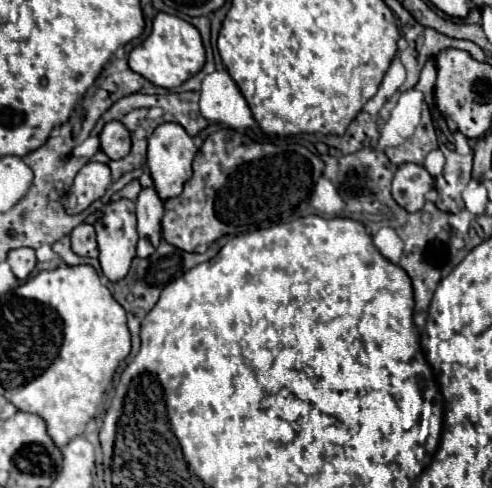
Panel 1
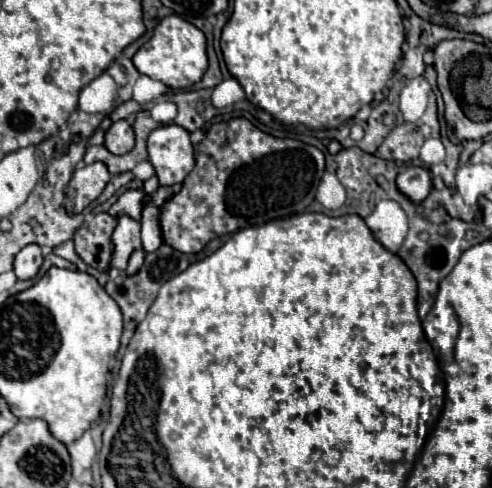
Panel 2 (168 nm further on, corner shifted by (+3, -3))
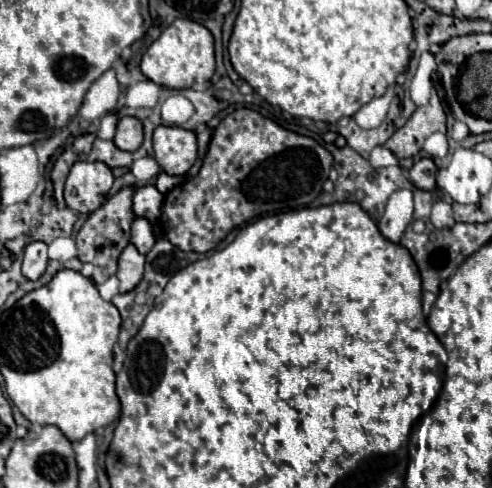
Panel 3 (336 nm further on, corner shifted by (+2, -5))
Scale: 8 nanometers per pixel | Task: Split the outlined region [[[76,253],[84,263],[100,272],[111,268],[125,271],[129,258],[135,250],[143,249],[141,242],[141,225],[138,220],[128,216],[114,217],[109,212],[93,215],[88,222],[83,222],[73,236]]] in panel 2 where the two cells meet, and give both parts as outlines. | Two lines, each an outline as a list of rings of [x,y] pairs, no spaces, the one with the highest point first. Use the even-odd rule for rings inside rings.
[[[100,212],[76,229],[73,244],[84,263],[100,272],[108,272],[111,269],[111,253],[114,252],[111,233],[117,224],[117,217],[109,212]]]
[[[128,216],[117,217],[117,221],[118,224],[111,233],[111,243],[114,243],[114,252],[111,253],[111,268],[125,271],[132,252],[143,249],[141,225],[138,220]]]

